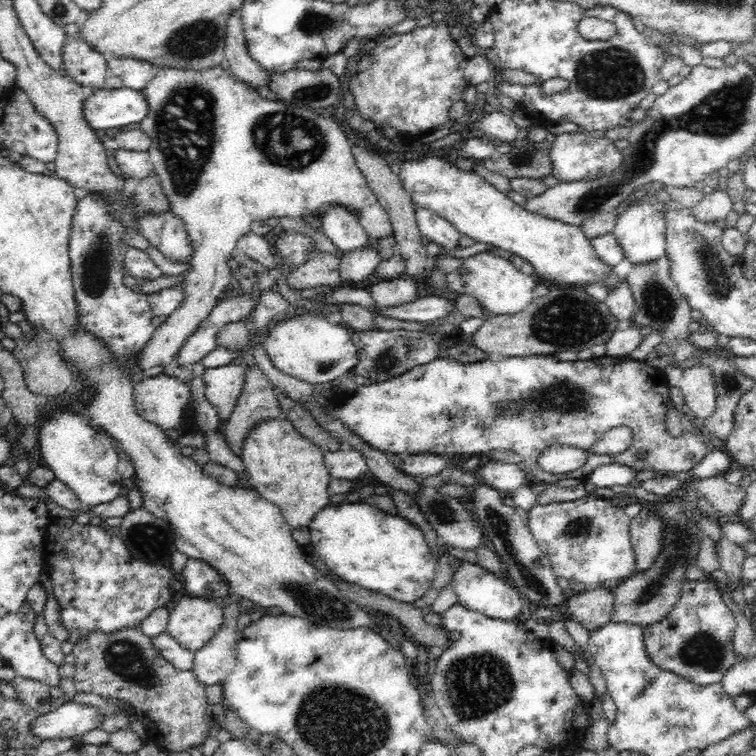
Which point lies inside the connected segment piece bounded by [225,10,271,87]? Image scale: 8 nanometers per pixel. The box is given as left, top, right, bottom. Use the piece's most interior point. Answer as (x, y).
(241, 64)

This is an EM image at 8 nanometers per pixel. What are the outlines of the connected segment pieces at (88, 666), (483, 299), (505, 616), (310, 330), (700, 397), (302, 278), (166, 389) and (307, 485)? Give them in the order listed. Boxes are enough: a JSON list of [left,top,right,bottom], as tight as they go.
[[72,628,210,752],[445,252,539,316],[451,561,527,621],[264,315,358,386],[664,365,717,424],[286,250,342,291],[133,374,200,434],[242,418,330,528]]

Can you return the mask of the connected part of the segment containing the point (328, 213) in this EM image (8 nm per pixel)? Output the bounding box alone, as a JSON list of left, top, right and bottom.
[322,203,370,253]

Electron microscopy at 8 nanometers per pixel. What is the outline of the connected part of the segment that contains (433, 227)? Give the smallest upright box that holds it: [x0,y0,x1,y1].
[415,207,462,252]

